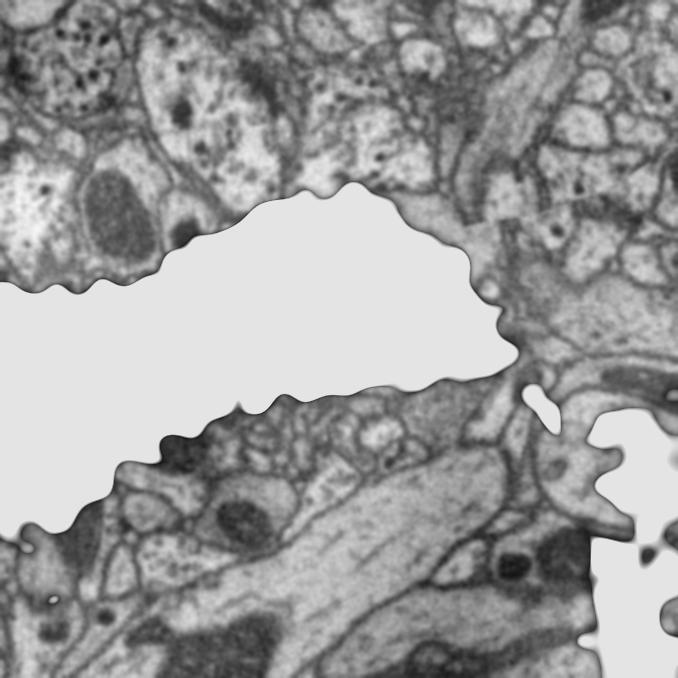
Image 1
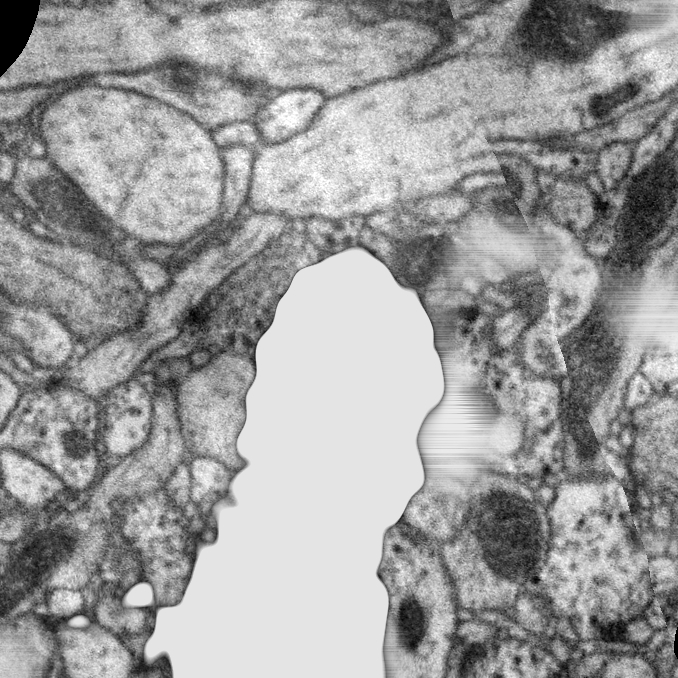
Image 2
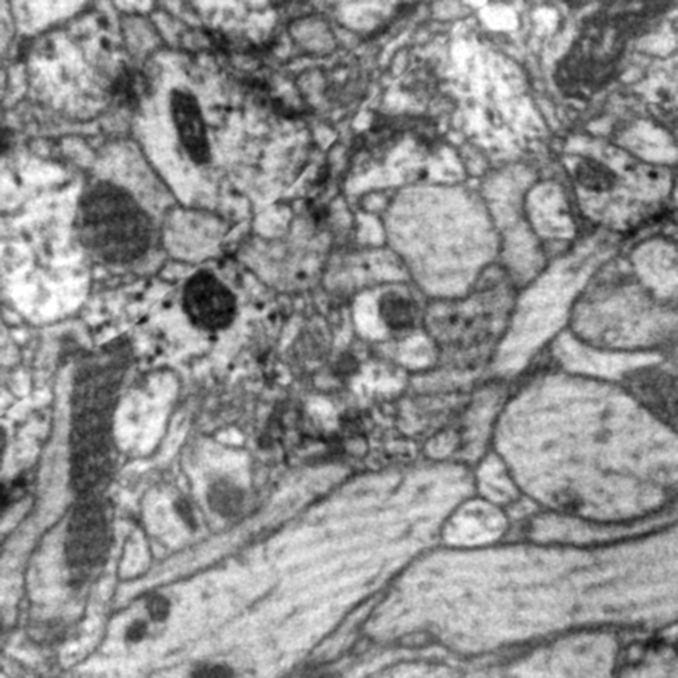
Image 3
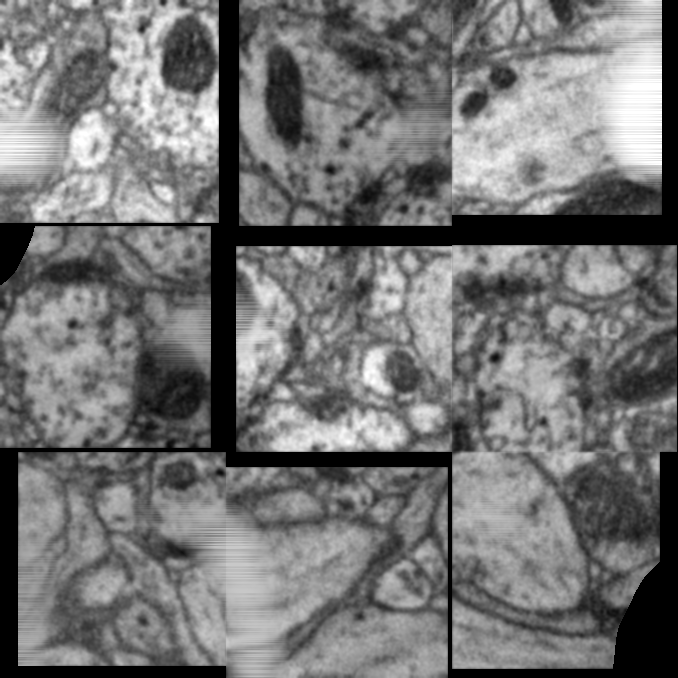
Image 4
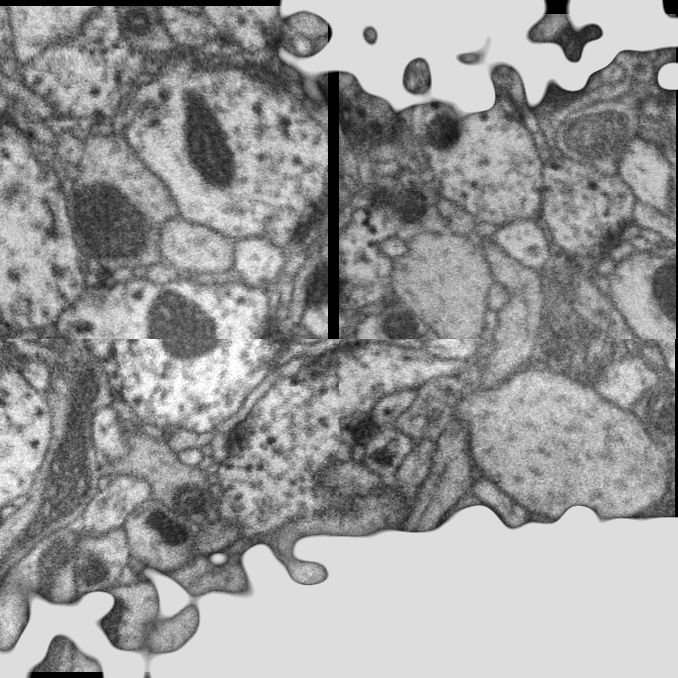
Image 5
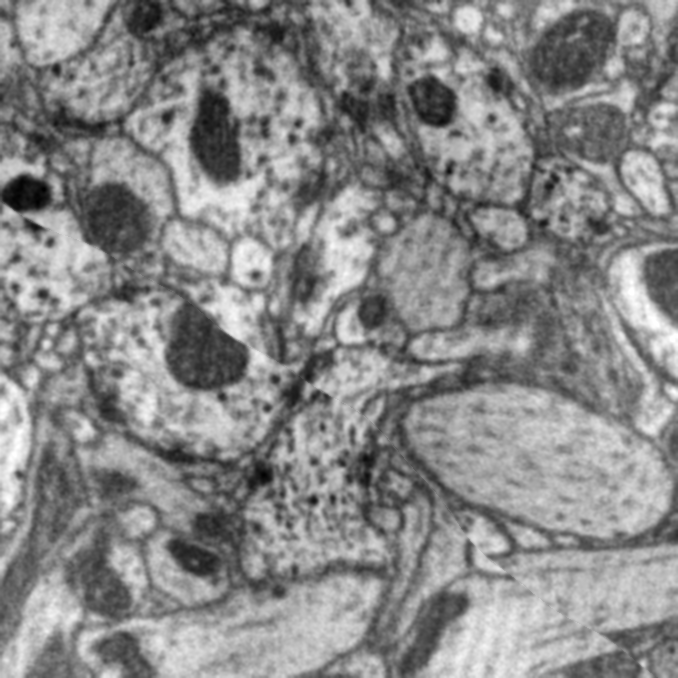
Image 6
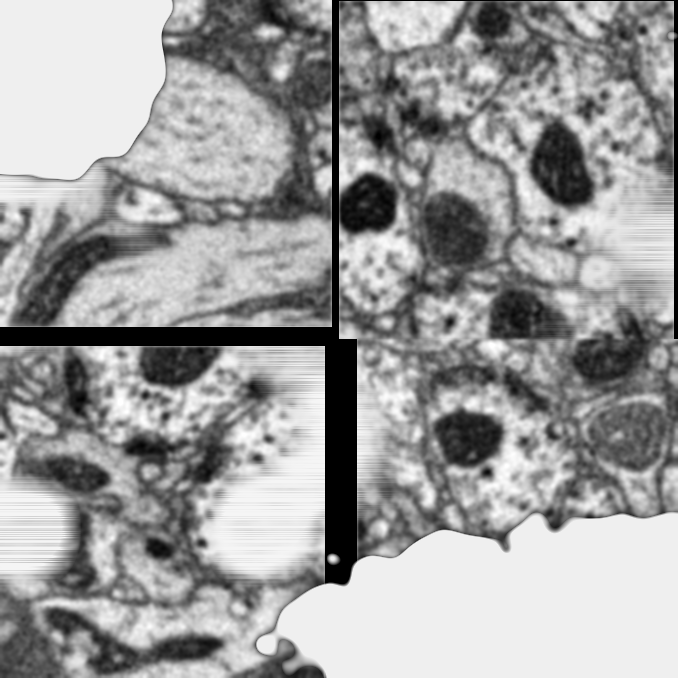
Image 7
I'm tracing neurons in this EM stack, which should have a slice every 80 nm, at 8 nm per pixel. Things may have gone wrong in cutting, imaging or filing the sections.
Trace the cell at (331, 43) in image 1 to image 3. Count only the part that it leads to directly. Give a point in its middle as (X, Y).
(312, 32)

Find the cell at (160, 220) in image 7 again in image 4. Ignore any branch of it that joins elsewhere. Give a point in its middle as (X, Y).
(403, 586)

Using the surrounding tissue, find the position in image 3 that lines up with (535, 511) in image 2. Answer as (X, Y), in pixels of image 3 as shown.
(98, 255)

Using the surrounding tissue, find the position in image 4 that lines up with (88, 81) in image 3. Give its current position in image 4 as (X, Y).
(185, 245)

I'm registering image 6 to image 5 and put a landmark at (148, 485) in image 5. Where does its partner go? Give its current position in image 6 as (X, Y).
(160, 506)

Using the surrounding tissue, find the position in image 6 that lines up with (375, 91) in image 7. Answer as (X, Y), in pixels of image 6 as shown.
(28, 101)

